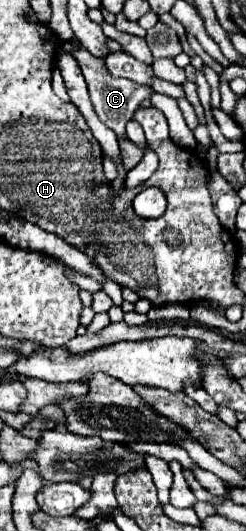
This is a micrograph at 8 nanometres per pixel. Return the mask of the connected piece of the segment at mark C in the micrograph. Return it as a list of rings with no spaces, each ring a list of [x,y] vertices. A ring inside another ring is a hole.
[[[62,43],[60,45],[60,51],[68,51],[74,55],[74,59],[80,63],[80,69],[82,69],[82,75],[88,83],[88,93],[90,93],[90,99],[92,99],[92,105],[94,105],[94,111],[96,115],[100,117],[100,121],[112,129],[118,137],[120,137],[120,129],[126,127],[126,123],[132,119],[134,111],[140,107],[140,103],[144,99],[150,99],[154,95],[152,87],[148,85],[140,85],[140,83],[134,83],[130,79],[120,79],[120,77],[114,77],[108,73],[106,65],[104,65],[104,59],[100,57],[94,57],[92,53],[88,53],[86,49],[84,51],[72,51],[72,47],[68,47],[68,43]]]

